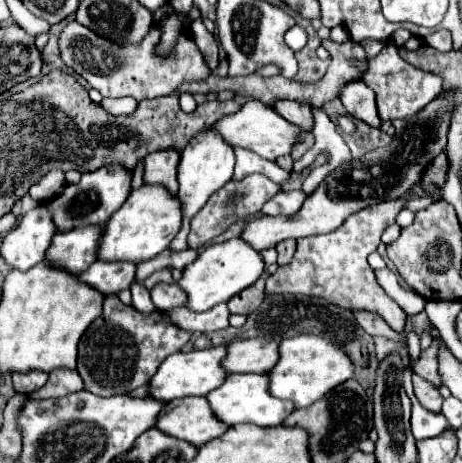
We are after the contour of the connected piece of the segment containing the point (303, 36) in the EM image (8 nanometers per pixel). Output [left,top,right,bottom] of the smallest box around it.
[287,25,307,53]

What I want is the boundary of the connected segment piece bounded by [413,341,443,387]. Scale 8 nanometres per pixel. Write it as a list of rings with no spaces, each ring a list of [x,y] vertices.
[[[433,341],[427,351],[421,351],[419,353],[419,359],[413,365],[413,371],[419,377],[423,377],[429,383],[433,383],[435,387],[441,387],[443,385],[441,379],[439,379],[439,347],[441,347],[441,343],[435,343]]]

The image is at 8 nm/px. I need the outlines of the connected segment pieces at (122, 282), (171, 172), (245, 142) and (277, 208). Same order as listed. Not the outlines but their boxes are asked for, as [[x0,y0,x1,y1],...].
[[79,259,135,295],[145,151,179,193],[215,99,303,161],[263,191,307,215]]

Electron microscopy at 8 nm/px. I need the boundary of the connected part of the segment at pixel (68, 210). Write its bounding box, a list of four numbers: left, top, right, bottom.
[47,165,133,231]

